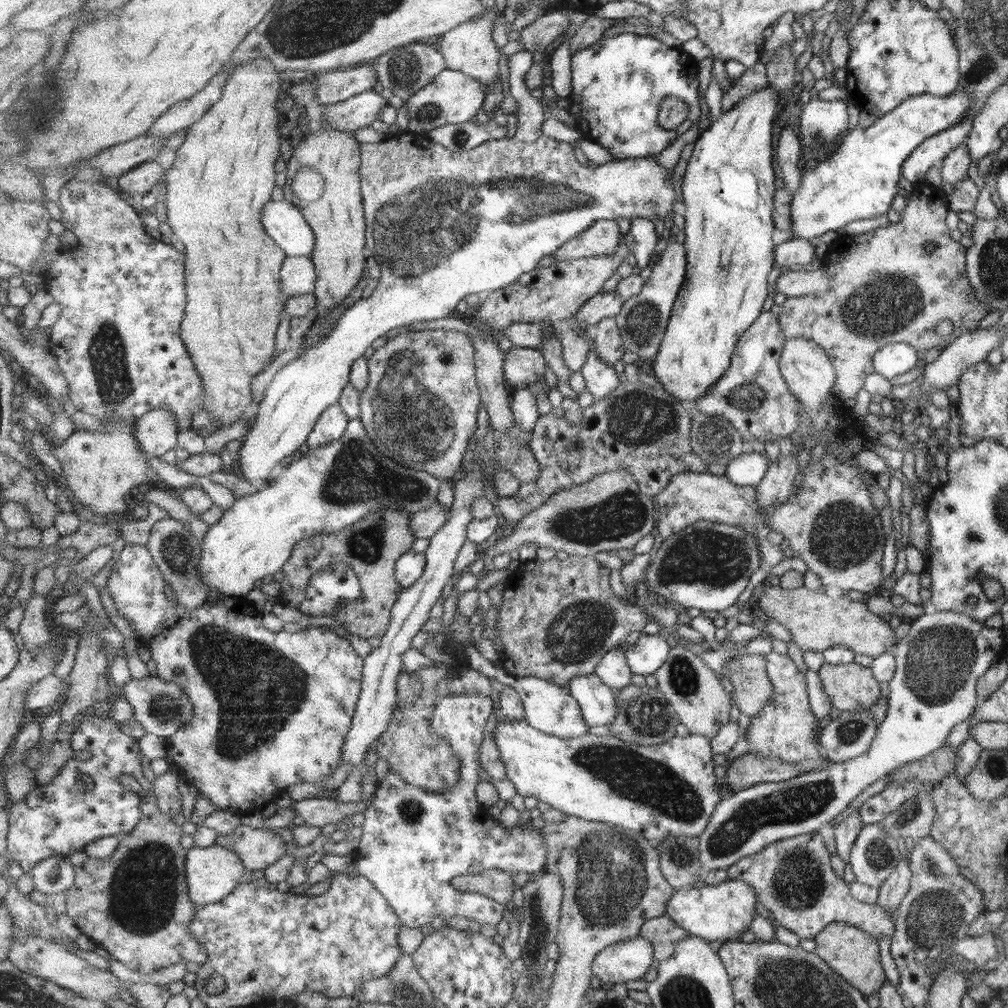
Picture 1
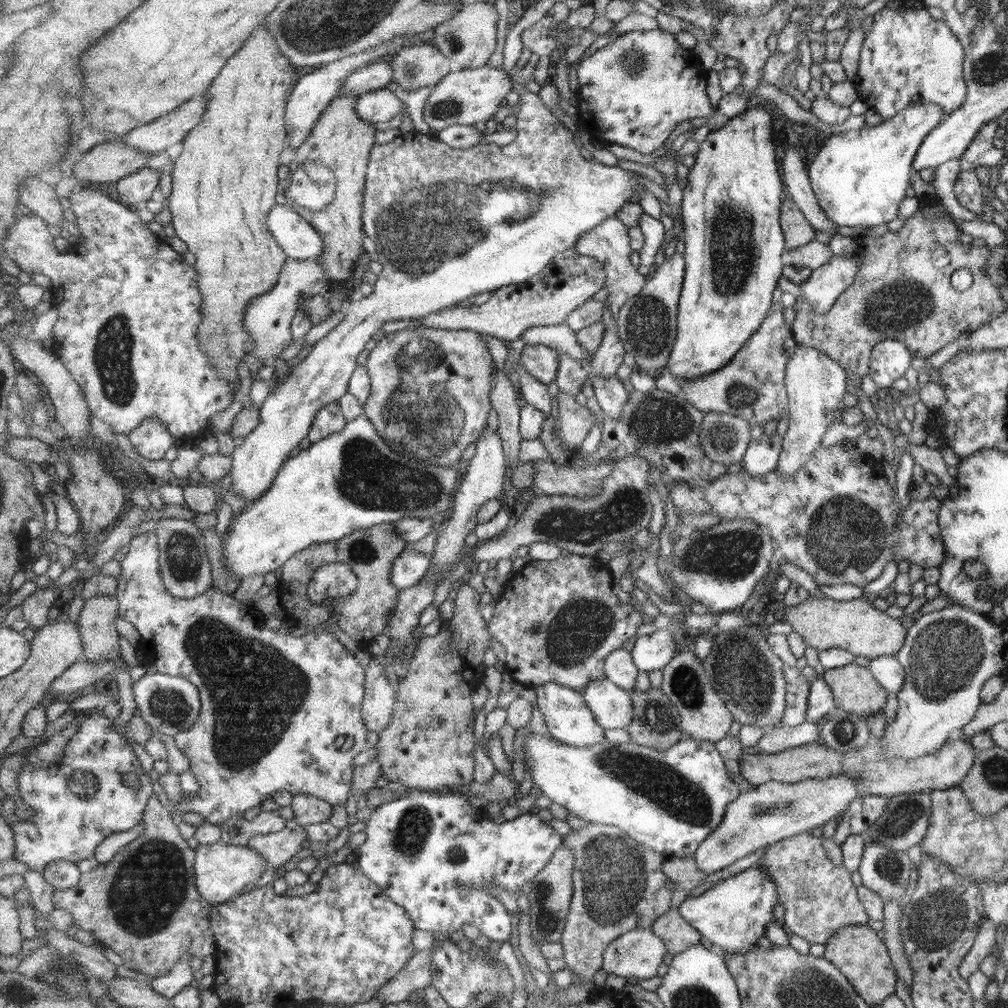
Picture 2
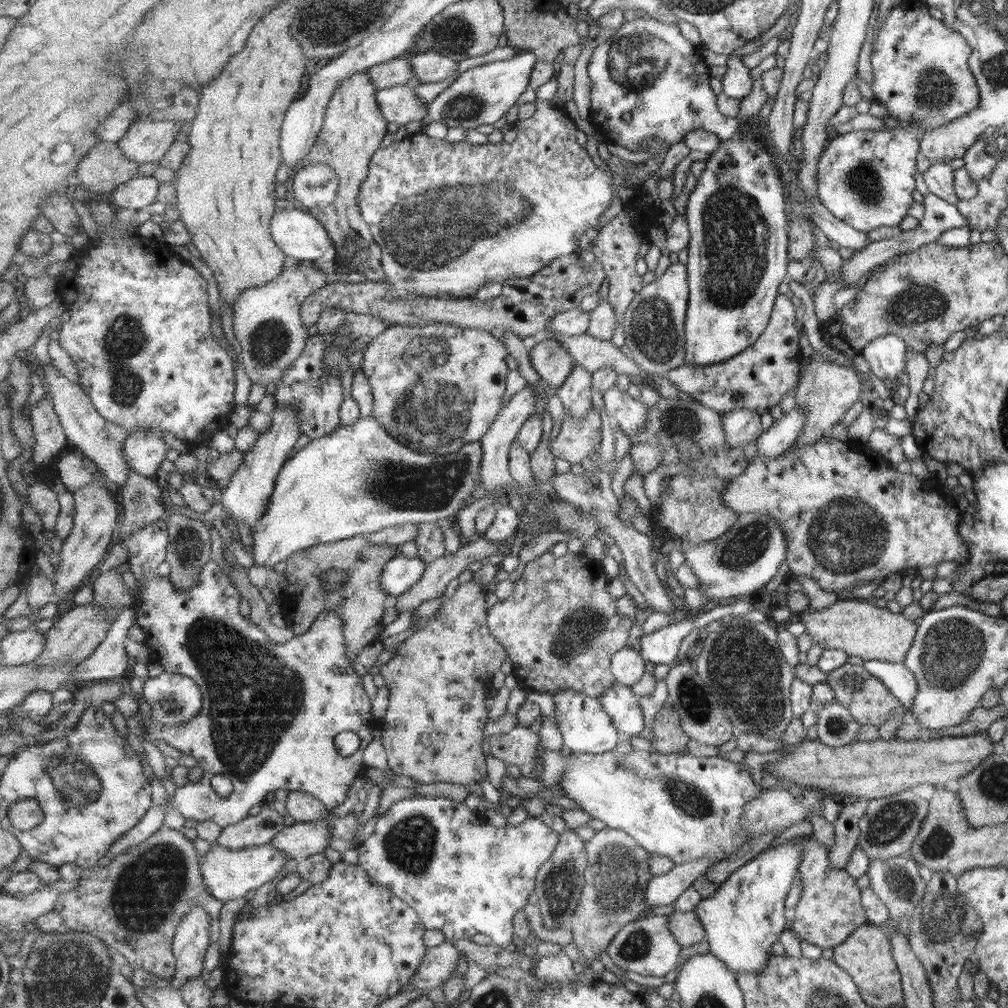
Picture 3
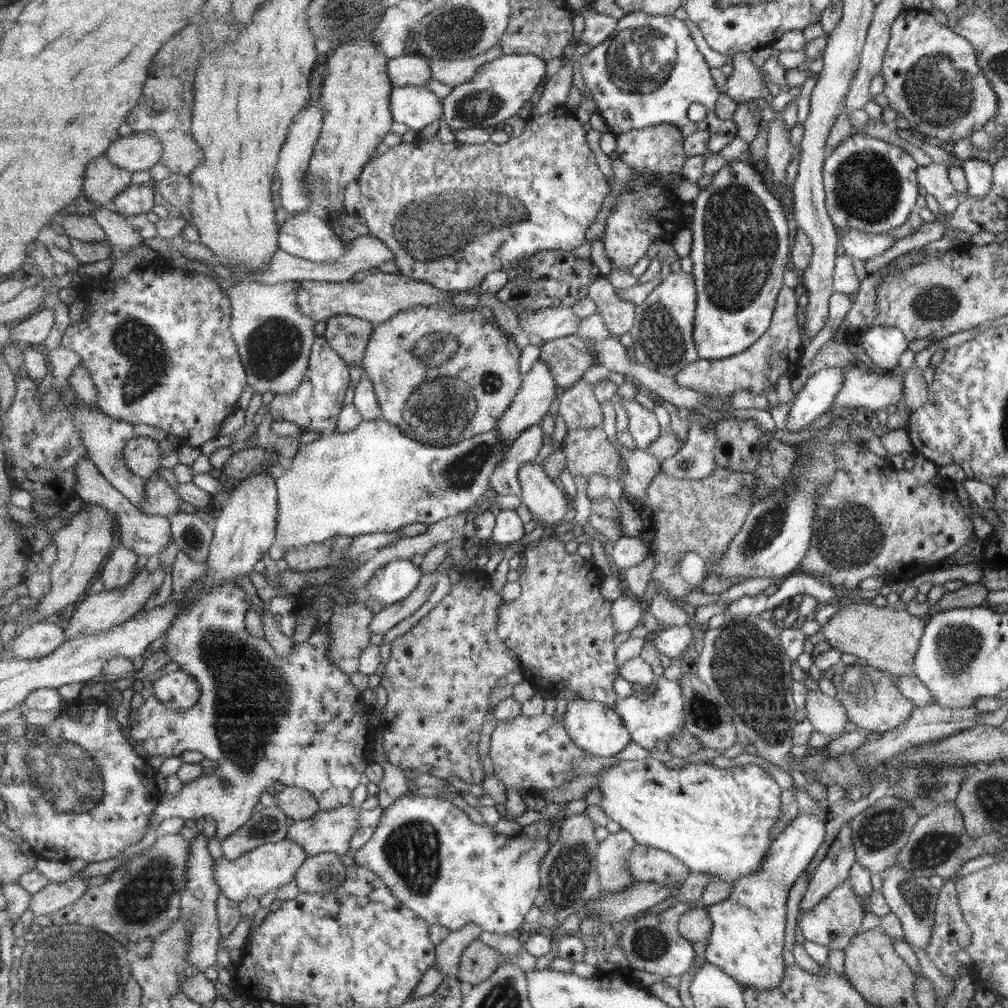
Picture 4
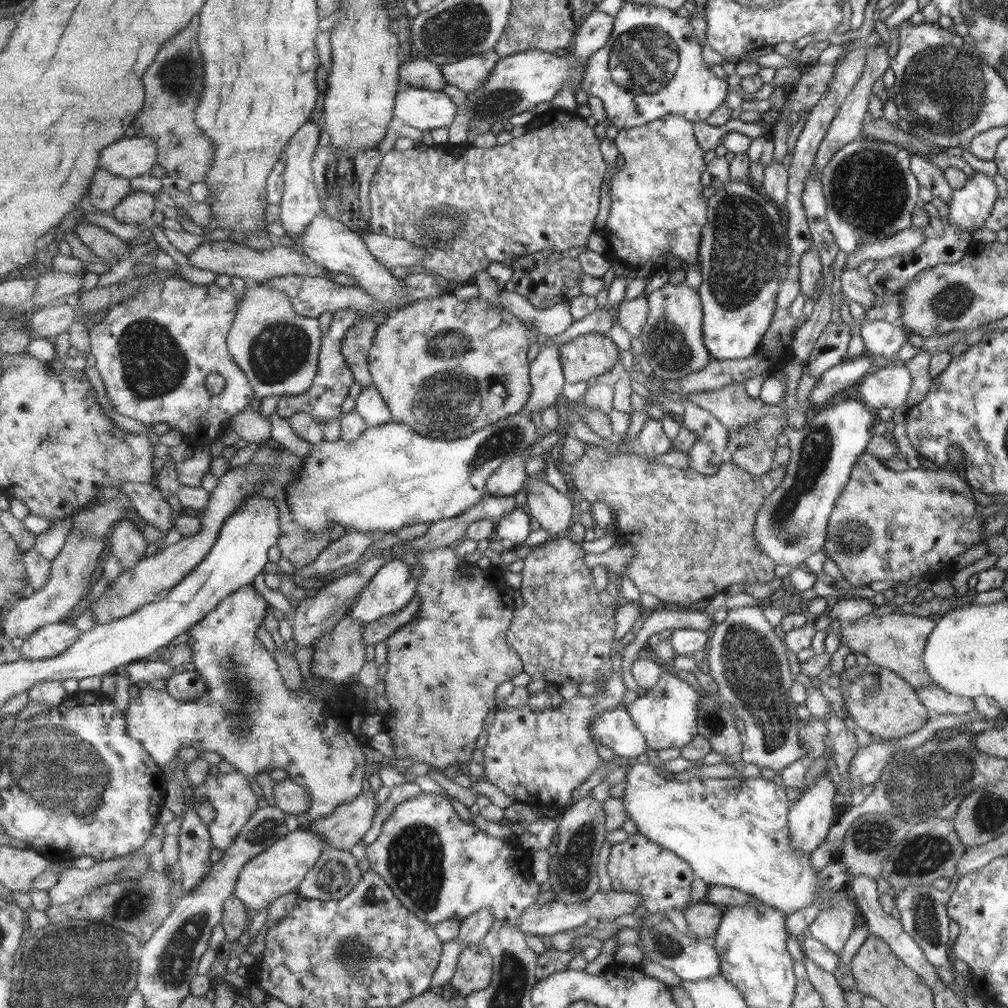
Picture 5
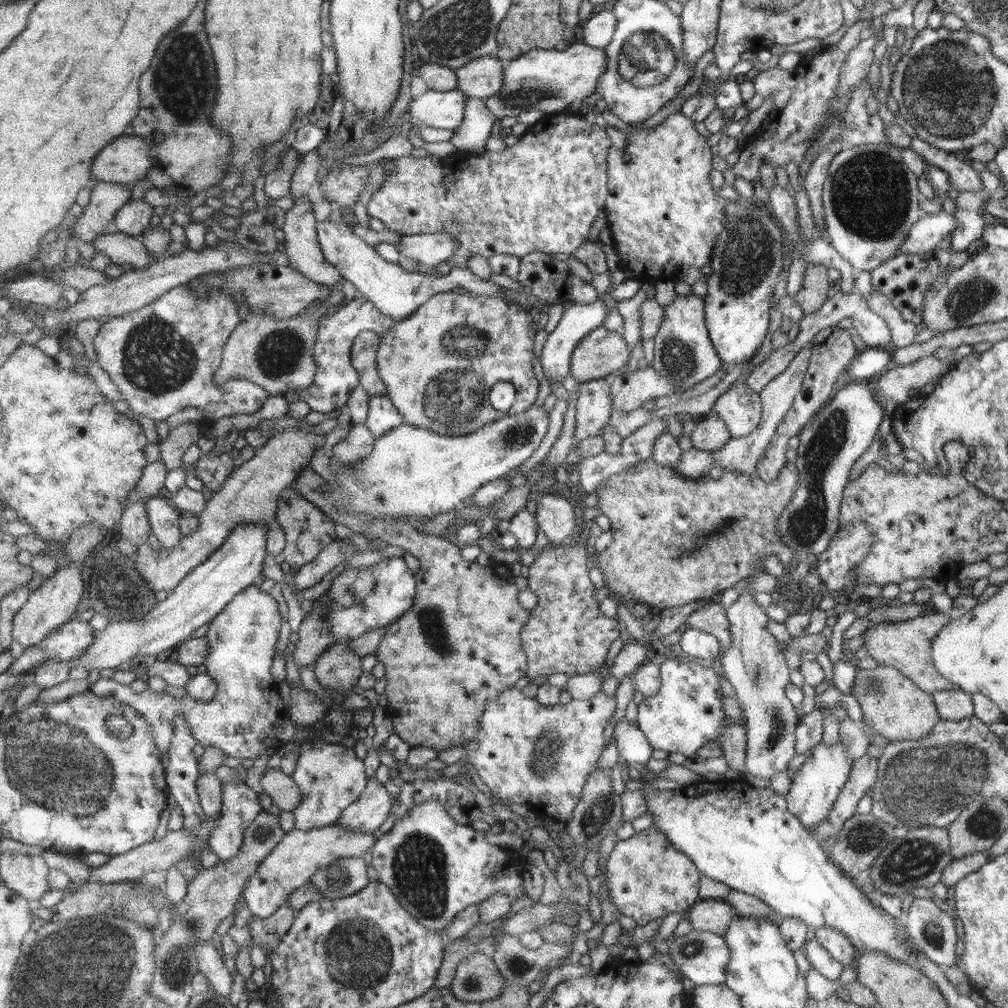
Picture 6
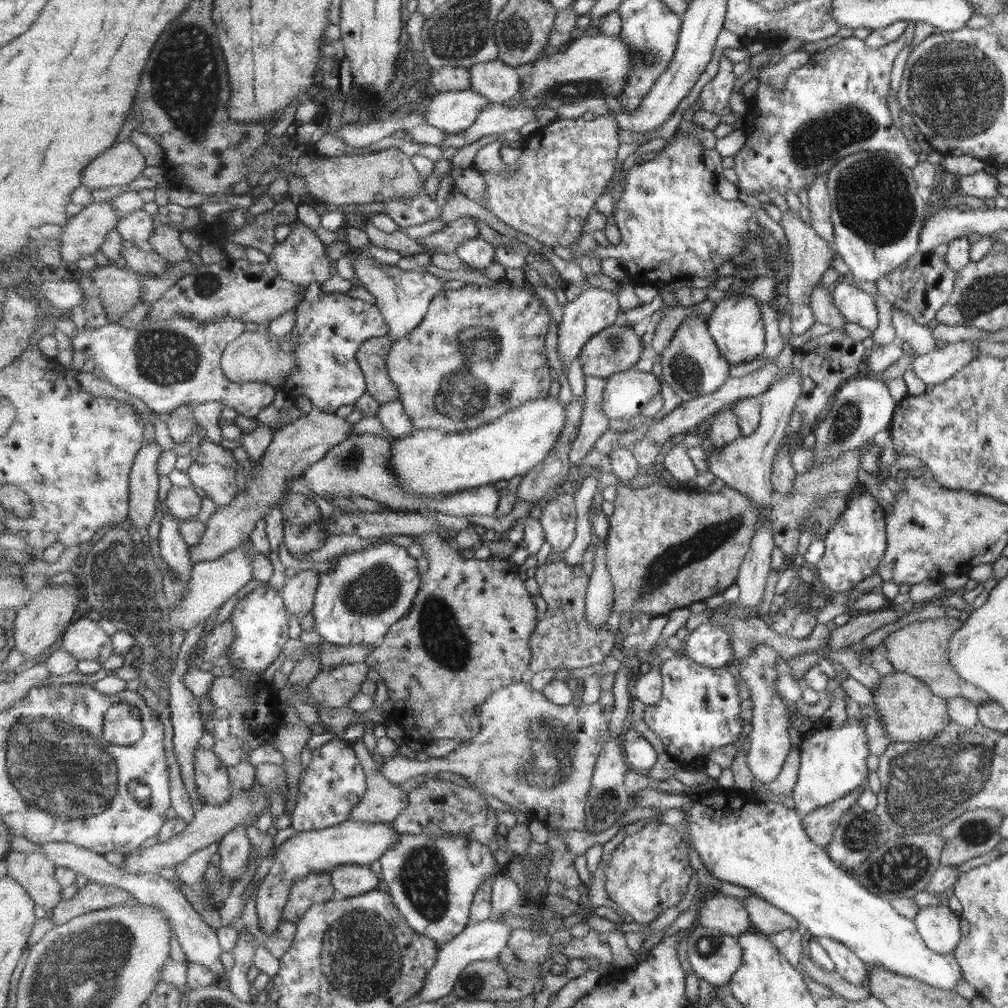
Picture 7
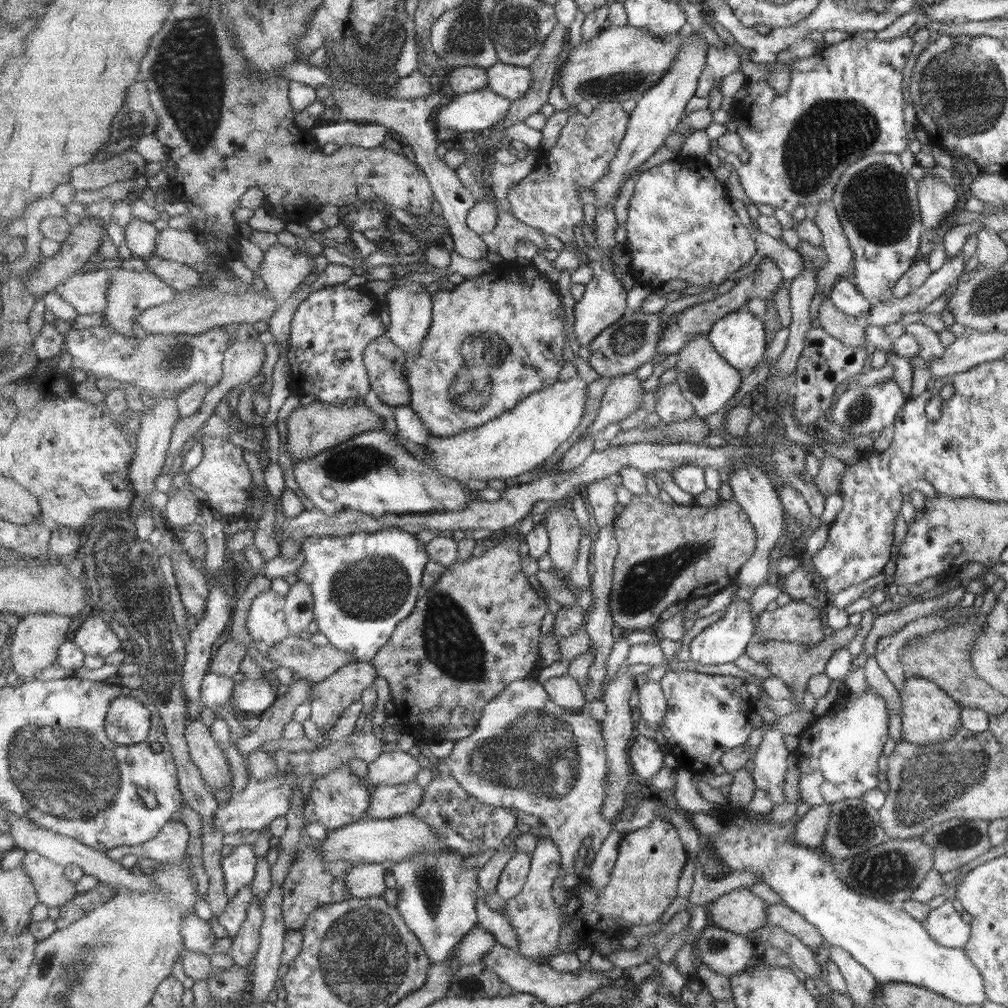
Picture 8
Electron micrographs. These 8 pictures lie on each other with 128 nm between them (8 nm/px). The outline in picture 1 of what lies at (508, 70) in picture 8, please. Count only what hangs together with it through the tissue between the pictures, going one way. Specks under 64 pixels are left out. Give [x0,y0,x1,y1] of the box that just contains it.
[375,42,447,102]

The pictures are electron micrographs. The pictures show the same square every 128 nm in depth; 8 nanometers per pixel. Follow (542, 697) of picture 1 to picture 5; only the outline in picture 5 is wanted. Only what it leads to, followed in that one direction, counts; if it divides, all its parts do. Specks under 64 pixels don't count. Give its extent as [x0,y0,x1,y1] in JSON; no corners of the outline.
[591,708,649,761]

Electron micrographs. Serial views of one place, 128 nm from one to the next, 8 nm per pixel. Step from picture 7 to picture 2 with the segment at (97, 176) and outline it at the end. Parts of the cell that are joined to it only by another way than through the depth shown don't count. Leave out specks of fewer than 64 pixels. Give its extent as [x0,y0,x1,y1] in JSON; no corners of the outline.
[123,96,207,157]

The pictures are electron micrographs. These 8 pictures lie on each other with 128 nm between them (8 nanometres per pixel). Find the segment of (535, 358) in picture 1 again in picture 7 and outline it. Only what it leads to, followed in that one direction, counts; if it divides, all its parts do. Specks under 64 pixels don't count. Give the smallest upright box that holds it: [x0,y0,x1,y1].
[580,322,643,380]

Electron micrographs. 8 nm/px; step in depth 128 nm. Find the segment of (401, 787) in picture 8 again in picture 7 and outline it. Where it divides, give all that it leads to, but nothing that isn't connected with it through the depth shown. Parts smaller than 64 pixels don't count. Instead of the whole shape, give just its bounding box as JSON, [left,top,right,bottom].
[351,738,409,823]

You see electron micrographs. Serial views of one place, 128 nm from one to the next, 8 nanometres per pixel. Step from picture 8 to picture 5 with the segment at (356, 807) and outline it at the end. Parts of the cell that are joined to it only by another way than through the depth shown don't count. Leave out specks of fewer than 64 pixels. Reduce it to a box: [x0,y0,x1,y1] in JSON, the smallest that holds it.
[124,584,371,854]

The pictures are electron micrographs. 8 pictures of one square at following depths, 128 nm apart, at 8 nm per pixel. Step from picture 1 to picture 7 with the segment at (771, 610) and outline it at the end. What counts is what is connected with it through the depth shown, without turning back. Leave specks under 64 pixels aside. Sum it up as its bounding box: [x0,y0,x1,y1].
[881,617,991,707]

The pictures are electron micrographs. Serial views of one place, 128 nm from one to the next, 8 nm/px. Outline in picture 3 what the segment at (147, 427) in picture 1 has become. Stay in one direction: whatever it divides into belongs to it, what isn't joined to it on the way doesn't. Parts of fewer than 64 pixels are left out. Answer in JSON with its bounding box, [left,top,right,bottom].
[124,429,167,478]

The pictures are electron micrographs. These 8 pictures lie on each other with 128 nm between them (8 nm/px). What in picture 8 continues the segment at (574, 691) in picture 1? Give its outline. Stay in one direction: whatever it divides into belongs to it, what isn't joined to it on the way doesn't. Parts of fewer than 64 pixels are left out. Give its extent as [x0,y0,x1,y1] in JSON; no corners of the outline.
[659,670,753,773]

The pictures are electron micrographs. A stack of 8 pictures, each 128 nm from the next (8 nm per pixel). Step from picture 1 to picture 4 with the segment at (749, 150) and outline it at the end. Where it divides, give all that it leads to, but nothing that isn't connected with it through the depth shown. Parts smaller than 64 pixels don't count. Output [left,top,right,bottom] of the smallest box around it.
[690,160,789,360]

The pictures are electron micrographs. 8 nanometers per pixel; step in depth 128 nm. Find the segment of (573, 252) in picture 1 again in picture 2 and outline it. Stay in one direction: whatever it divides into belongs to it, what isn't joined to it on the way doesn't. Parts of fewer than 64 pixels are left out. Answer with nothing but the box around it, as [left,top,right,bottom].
[575,216,646,321]

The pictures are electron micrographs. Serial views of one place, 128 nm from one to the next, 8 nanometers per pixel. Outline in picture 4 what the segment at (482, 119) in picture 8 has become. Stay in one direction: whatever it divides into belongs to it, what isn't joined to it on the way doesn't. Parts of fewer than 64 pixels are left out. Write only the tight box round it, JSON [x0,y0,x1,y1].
[391,86,443,132]

